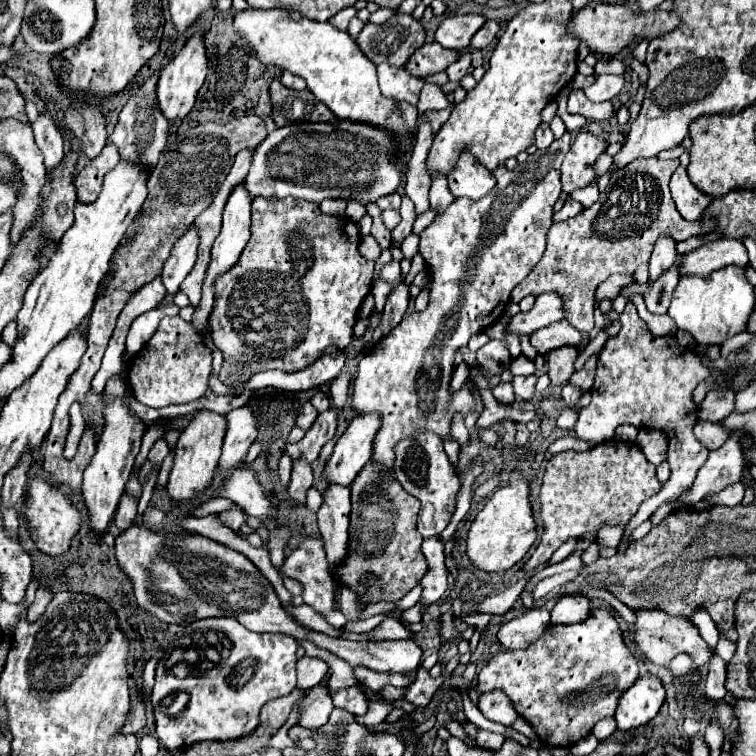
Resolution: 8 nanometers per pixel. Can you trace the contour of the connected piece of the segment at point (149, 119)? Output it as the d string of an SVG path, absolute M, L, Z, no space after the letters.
M157 73L147 77L145 83L139 87L137 95L133 95L125 103L125 107L119 113L119 123L117 123L111 139L109 139L111 143L117 145L117 149L121 153L121 159L143 163L149 169L155 167L155 163L159 159L159 153L161 153L161 149L165 147L165 143L169 139L167 137L169 123L167 123L167 119L163 119L163 113L159 111L159 103L155 99L155 87L157 87L157 81L159 81L157 77L159 77Z

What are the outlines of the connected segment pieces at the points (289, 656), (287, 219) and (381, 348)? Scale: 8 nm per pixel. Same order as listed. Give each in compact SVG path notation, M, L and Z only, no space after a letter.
M231 617L201 619L191 625L183 625L177 631L171 649L157 665L155 685L151 691L155 729L161 745L167 751L179 751L197 741L227 741L251 733L259 725L261 707L295 689L295 653L297 641L293 637L283 633L253 633Z
M255 197L253 205L251 205L251 215L253 215L253 223L251 223L251 239L245 245L239 263L235 263L235 267L231 267L231 271L219 275L219 279L215 279L215 303L213 303L213 311L209 315L209 331L211 331L211 339L215 343L217 349L223 351L223 357L233 357L233 359L241 359L249 363L249 369L253 373L259 371L269 371L269 369L281 369L287 373L293 371L301 371L307 365L311 365L317 357L321 357L321 353L325 351L325 347L333 345L339 349L345 349L351 343L353 337L353 323L357 319L359 307L363 303L363 299L369 295L371 291L371 283L373 283L373 261L367 261L365 257L361 257L359 253L359 227L353 219L341 215L341 217L333 217L333 215L325 215L321 213L317 203L305 201L305 199L295 199L295 197Z
M567 131L561 139L553 141L553 145L551 145L549 149L545 149L545 151L535 151L533 155L529 155L529 159L527 159L525 163L517 165L515 169L497 167L495 171L491 171L491 175L495 175L495 187L487 193L487 197L477 199L477 201L473 201L473 199L455 199L443 213L439 213L439 215L435 217L435 221L433 221L427 229L421 231L419 255L425 259L427 271L429 271L429 275L431 275L429 307L427 307L423 313L405 315L403 321L401 321L385 339L377 341L375 347L361 359L361 363L359 363L359 373L357 373L355 381L353 381L353 407L355 407L357 415L381 413L381 419L383 419L383 425L381 425L381 429L379 429L379 433L377 433L377 437L375 437L375 447L373 447L373 457L371 457L373 461L377 461L377 463L381 463L383 467L389 467L389 469L393 471L393 459L395 459L393 447L395 447L397 441L401 441L401 439L405 439L405 437L409 437L409 435L415 435L415 433L423 433L423 431L433 431L433 433L445 437L445 435L451 431L451 419L453 419L453 415L455 415L457 411L461 411L463 415L467 415L469 411L479 411L479 413L483 411L481 395L479 395L477 387L471 383L471 379L465 381L465 385L461 387L459 393L451 393L451 391L449 391L449 383L451 383L451 375L453 375L453 355L455 355L455 351L457 351L459 347L467 345L467 341L469 341L471 335L475 335L475 333L479 333L479 331L487 329L489 325L493 325L493 323L505 313L505 307L509 305L509 295L511 295L513 287L515 287L517 283L521 283L521 281L531 273L531 269L539 263L539 259L543 257L545 247L547 247L547 243L545 243L545 241L547 241L547 231L549 231L549 227L553 225L553 205L555 205L555 201L557 201L559 195L561 195L559 169L561 169L561 163L563 163L563 159L565 159L569 147L571 147L571 135L569 135L569 131Z

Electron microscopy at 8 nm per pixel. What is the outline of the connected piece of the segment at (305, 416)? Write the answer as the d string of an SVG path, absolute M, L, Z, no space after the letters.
M307 401L303 407L301 407L301 413L297 415L297 425L301 427L301 429L311 429L311 423L315 423L315 419L317 419L317 409Z

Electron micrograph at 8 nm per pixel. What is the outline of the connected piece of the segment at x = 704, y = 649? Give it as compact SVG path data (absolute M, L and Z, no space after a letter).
M635 611L635 615L637 615L637 623L635 623L635 627L637 627L637 633L635 633L637 645L651 663L667 665L679 653L687 653L693 659L693 667L687 673L675 677L675 681L681 685L681 693L685 697L693 697L695 691L697 691L697 685L703 679L703 671L705 671L705 665L707 665L709 655L711 655L707 643L699 635L699 629L691 621L667 615L665 611Z

